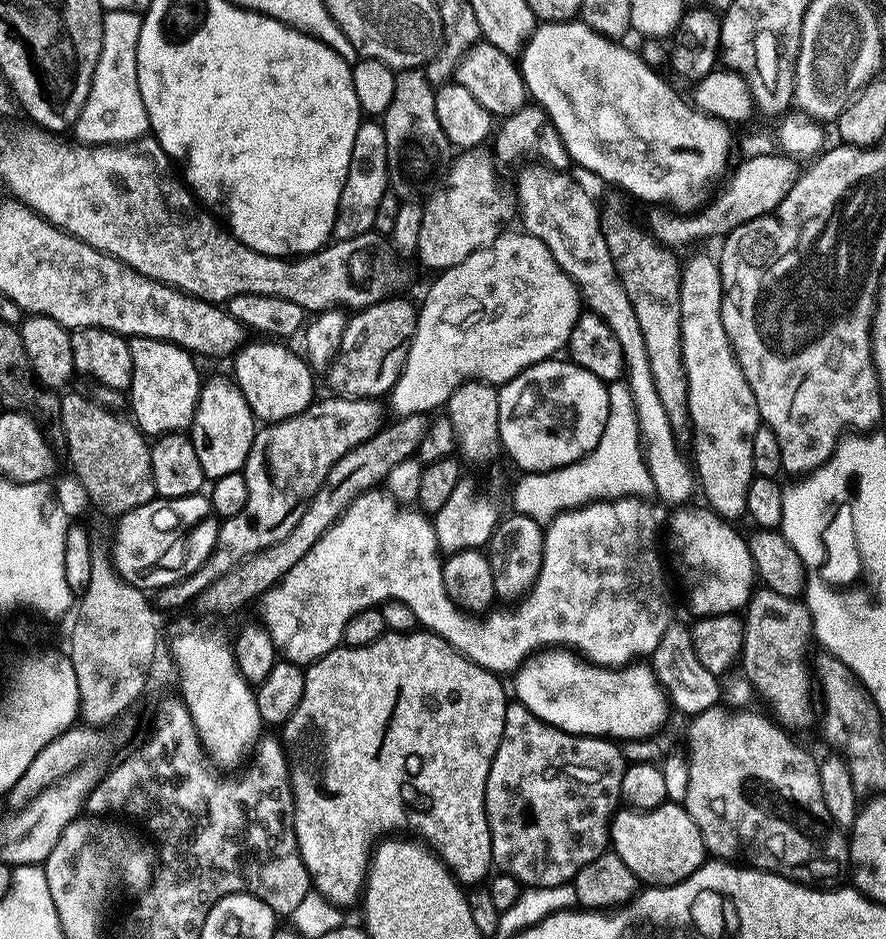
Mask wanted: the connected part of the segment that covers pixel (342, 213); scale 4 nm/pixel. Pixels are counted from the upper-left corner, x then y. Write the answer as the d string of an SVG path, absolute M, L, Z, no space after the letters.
M368 118L358 126L358 134L354 134L354 150L350 150L350 170L346 174L346 186L342 186L342 198L338 198L333 237L336 240L345 240L373 231L378 218L378 202L382 202L388 191L390 185L384 126L383 123Z

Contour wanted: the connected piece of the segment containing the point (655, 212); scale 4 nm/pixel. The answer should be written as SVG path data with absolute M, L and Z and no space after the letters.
M775 151L761 156L750 156L741 161L736 168L736 173L734 168L731 173L732 178L730 176L723 185L724 190L720 194L718 192L715 198L701 210L691 214L681 214L676 210L653 207L646 222L656 239L670 249L680 250L683 244L692 244L695 240L706 239L707 236L723 238L738 226L754 218L771 216L782 202L782 198L790 194L794 182L798 182L802 171L801 161L797 157L777 154Z

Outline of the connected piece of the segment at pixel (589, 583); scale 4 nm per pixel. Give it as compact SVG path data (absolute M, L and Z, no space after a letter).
M373 490L371 492L363 492L358 498L354 498L352 505L329 526L326 534L322 534L322 538L318 538L318 542L314 542L314 546L310 546L310 550L306 550L306 554L302 554L302 559L275 586L264 592L258 601L258 607L260 607L258 620L273 640L274 647L282 653L283 659L291 660L293 664L301 666L312 664L330 650L341 647L344 631L346 630L346 622L350 622L350 618L354 618L354 614L358 614L358 610L375 608L386 600L397 600L406 606L410 606L410 610L414 610L417 625L421 629L438 634L445 642L450 646L454 646L463 654L467 660L473 660L475 664L482 666L488 672L497 674L505 674L504 672L508 672L508 674L515 673L516 669L529 656L547 649L549 646L571 646L579 655L591 663L598 664L602 668L619 668L633 663L637 658L651 657L653 650L658 646L658 642L662 642L662 634L666 634L666 630L674 622L672 600L668 597L668 580L664 577L664 568L660 565L660 552L656 549L656 516L652 513L650 505L643 504L640 500L628 499L601 500L586 504L583 508L570 508L567 512L562 512L559 516L555 516L544 528L542 570L538 574L538 578L533 582L532 589L529 590L528 595L523 597L517 606L511 607L514 609L510 612L493 611L487 618L475 618L457 607L446 594L446 588L442 582L444 565L441 553L436 546L436 535L432 529L431 519L419 510L413 510L411 507L397 504L388 495L387 491Z

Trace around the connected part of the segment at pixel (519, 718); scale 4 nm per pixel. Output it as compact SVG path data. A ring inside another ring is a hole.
M510 702L506 706L506 722L502 730L502 742L498 742L498 750L494 754L494 762L490 766L490 774L486 778L486 794L484 795L484 805L488 815L488 825L490 826L490 838L492 839L492 863L503 875L513 876L519 880L521 885L529 889L553 888L559 884L567 885L575 881L578 870L586 866L586 862L594 862L603 852L610 848L610 829L612 818L618 811L621 803L620 787L622 786L622 774L626 767L626 759L620 753L621 745L608 738L598 736L575 736L569 732L558 730L550 726L542 718L530 711L530 709L519 702Z

